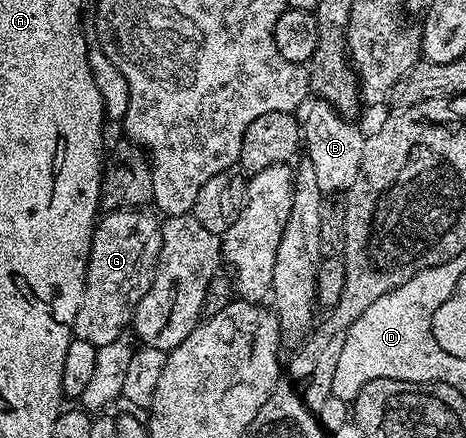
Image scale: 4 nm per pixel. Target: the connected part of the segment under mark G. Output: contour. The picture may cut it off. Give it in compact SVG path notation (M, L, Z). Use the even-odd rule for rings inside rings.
M118 207L110 211L107 217L105 214L95 224L88 263L86 264L84 299L80 303L80 311L76 311L72 333L77 340L92 343L97 349L112 343L112 339L127 332L128 326L134 320L136 307L148 291L154 278L154 266L158 264L158 256L162 246L162 227L159 218L153 212L150 212L151 214L146 212L150 211L143 211L141 208L123 209Z

